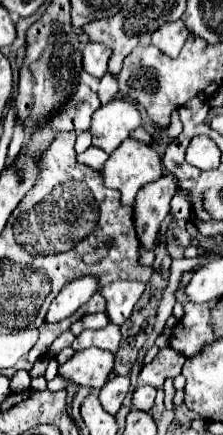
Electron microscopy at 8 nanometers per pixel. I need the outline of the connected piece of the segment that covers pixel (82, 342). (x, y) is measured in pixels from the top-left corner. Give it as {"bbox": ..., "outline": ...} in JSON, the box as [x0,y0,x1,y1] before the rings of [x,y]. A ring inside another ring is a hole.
{"bbox":[72,323,120,353],"outline":[[[108,323],[100,331],[82,331],[74,339],[72,349],[80,351],[80,349],[88,349],[88,347],[98,347],[98,349],[106,349],[110,353],[116,353],[118,351],[118,343],[120,343],[120,327]]]}

